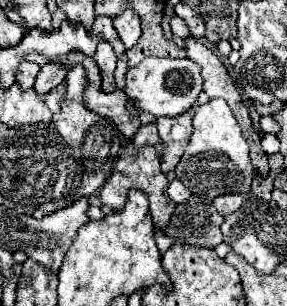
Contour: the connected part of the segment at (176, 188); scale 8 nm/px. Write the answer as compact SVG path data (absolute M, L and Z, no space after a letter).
M174 179L174 181L170 183L170 187L168 187L168 195L170 195L172 201L184 203L184 201L190 197L190 191L184 187L184 183L182 183L180 179Z

